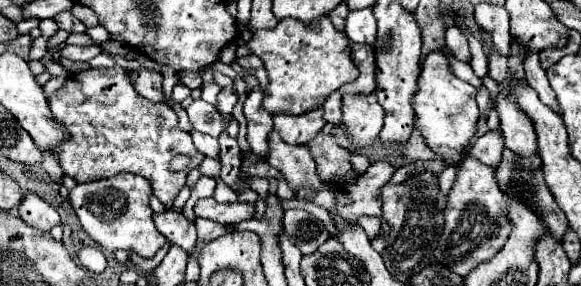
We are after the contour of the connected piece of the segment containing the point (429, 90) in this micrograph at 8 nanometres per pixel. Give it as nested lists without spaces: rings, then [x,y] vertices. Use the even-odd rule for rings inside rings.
[[[441,50],[427,54],[427,58],[421,64],[421,74],[419,74],[417,86],[419,86],[419,90],[413,98],[413,106],[415,106],[417,126],[423,132],[425,142],[449,166],[459,166],[459,162],[463,158],[461,150],[469,144],[471,136],[477,130],[477,120],[479,120],[479,108],[475,104],[477,90],[453,74],[453,70],[449,66],[449,58]]]

